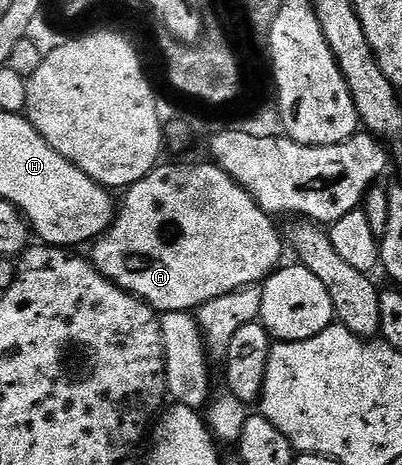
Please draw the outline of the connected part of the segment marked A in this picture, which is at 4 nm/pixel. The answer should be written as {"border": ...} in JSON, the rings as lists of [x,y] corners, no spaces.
{"border":[[[206,160],[198,166],[192,166],[189,162],[173,162],[170,166],[159,164],[147,176],[143,176],[143,180],[139,180],[134,186],[128,187],[124,191],[125,203],[120,203],[119,209],[116,211],[115,217],[108,230],[92,243],[91,261],[93,267],[98,270],[105,278],[109,278],[119,288],[123,288],[129,294],[133,294],[137,298],[141,298],[148,306],[153,307],[158,312],[170,314],[176,310],[186,312],[196,311],[203,304],[211,300],[223,296],[227,292],[241,290],[245,286],[255,286],[264,283],[265,279],[278,269],[281,258],[281,242],[283,246],[283,234],[277,231],[277,226],[272,217],[265,211],[257,207],[257,201],[239,185],[229,173],[222,170],[220,166],[212,161]]]}

